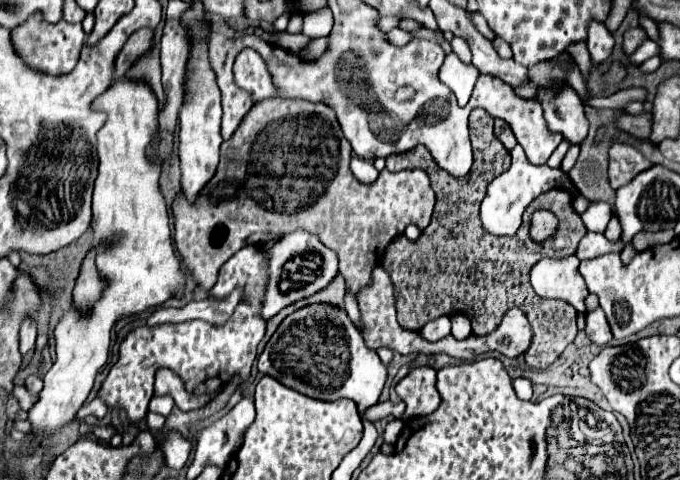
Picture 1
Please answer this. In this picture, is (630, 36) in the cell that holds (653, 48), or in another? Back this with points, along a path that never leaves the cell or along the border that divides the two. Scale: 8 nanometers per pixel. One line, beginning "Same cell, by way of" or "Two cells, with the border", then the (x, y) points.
Two cells, with the border (629, 57), (633, 55), (633, 53), (635, 53), (637, 47), (639, 47), (639, 45), (641, 45), (641, 43), (643, 43), (645, 39), (649, 39)

